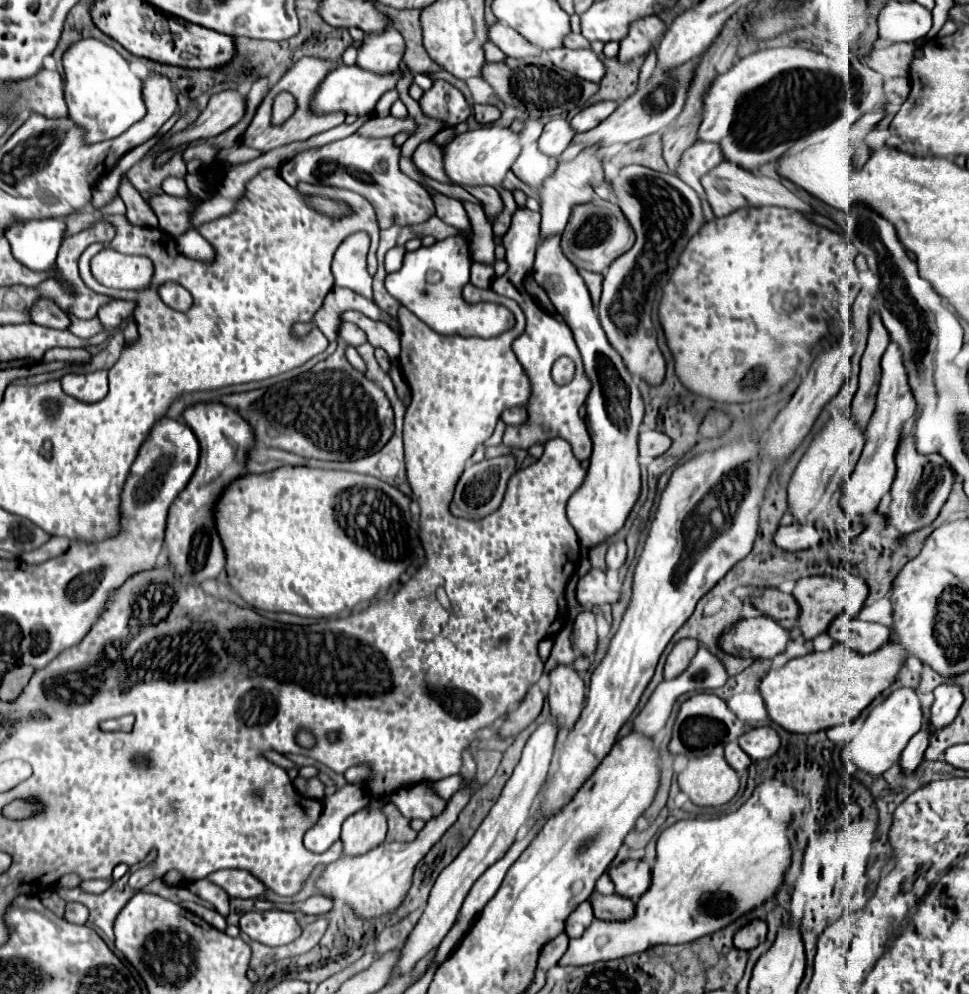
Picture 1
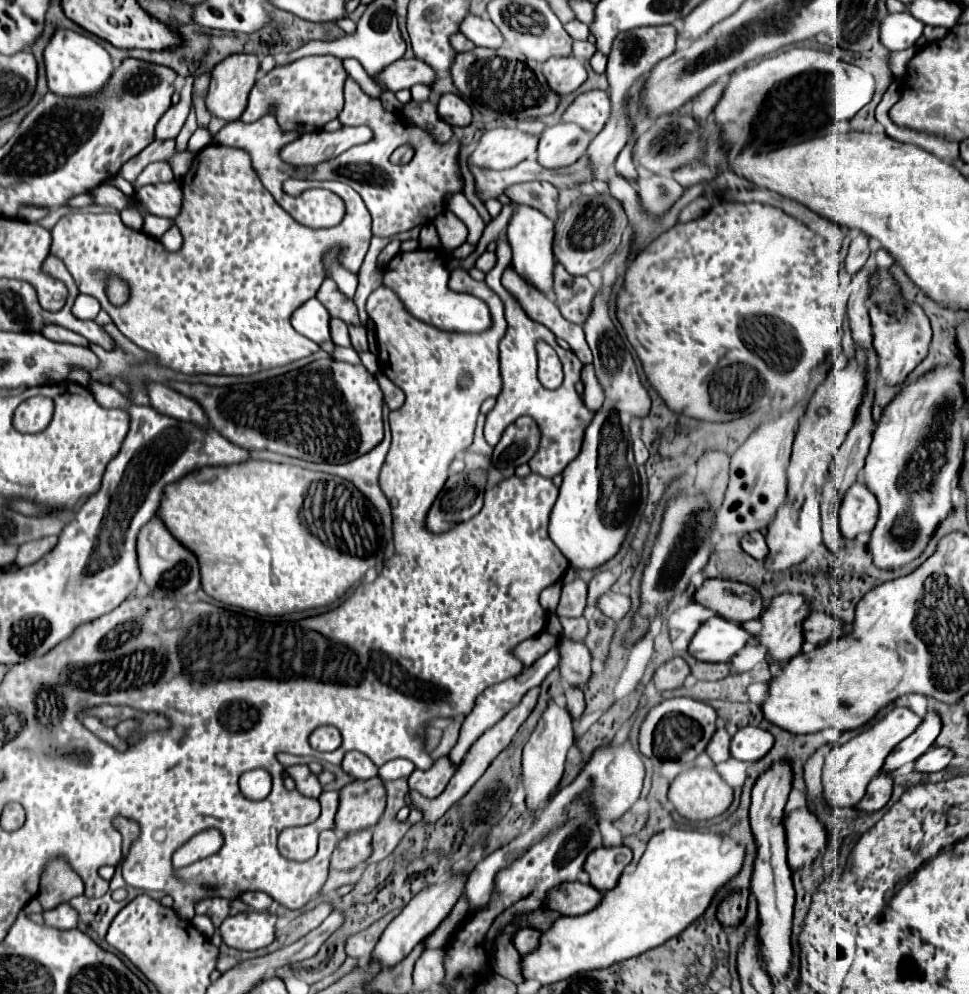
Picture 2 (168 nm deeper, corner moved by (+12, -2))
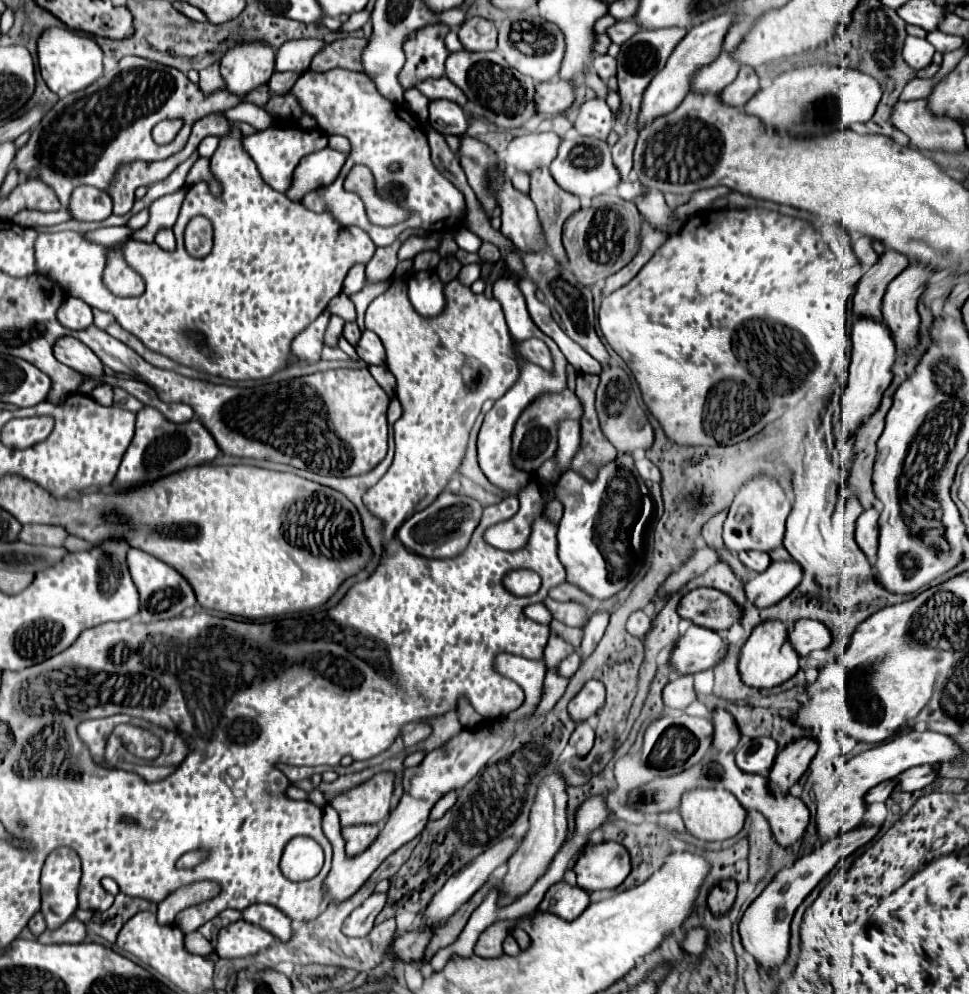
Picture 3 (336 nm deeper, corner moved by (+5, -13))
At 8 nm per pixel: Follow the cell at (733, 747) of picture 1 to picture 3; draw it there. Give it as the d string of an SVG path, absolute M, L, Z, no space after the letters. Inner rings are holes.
M719 708L713 712L713 724L715 724L715 740L713 740L715 750L725 752L725 754L733 752L739 744L739 738L741 738L733 716Z

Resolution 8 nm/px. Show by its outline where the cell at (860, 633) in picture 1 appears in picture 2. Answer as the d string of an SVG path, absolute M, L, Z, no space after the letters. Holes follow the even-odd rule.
M810 611L808 619L804 619L804 625L802 625L804 641L810 641L814 645L830 641L838 633L838 629L840 625L826 611Z

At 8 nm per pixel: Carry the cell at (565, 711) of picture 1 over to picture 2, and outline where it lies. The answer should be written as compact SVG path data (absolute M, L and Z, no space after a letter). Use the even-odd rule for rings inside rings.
M552 701L544 711L538 727L534 729L530 741L526 743L522 757L522 785L526 791L526 807L532 813L532 819L536 817L540 807L544 807L544 803L548 803L548 799L554 795L554 789L564 773L566 751L572 747L572 743L574 743L572 719L564 707Z

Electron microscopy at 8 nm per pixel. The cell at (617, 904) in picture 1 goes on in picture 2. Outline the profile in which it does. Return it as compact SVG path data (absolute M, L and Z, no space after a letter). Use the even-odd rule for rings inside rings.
M580 881L562 883L548 891L546 909L558 911L560 915L582 915L592 911L602 899L602 893L596 891L592 885L584 885Z

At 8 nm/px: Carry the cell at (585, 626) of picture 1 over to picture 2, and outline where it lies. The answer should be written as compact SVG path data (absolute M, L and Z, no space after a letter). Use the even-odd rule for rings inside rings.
M560 639L560 673L570 687L582 687L588 683L590 671L590 653L580 641Z

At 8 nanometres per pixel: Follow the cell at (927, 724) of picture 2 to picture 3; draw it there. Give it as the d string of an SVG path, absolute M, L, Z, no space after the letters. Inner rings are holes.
M889 778L889 780L881 782L879 786L875 786L875 788L871 788L871 790L867 792L865 802L867 802L867 804L873 804L873 802L885 802L885 800L889 798L889 794L893 792L895 786L897 786L897 780L895 780L895 778Z

